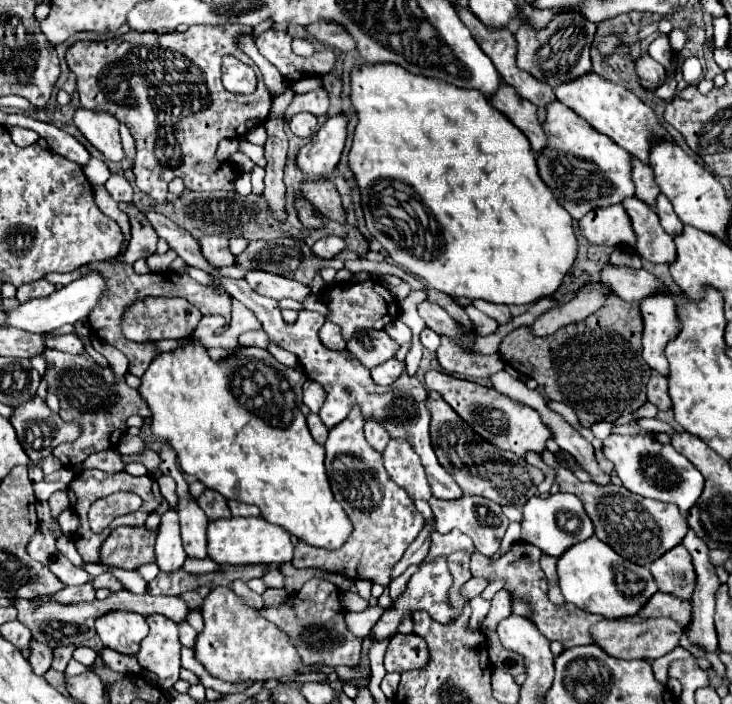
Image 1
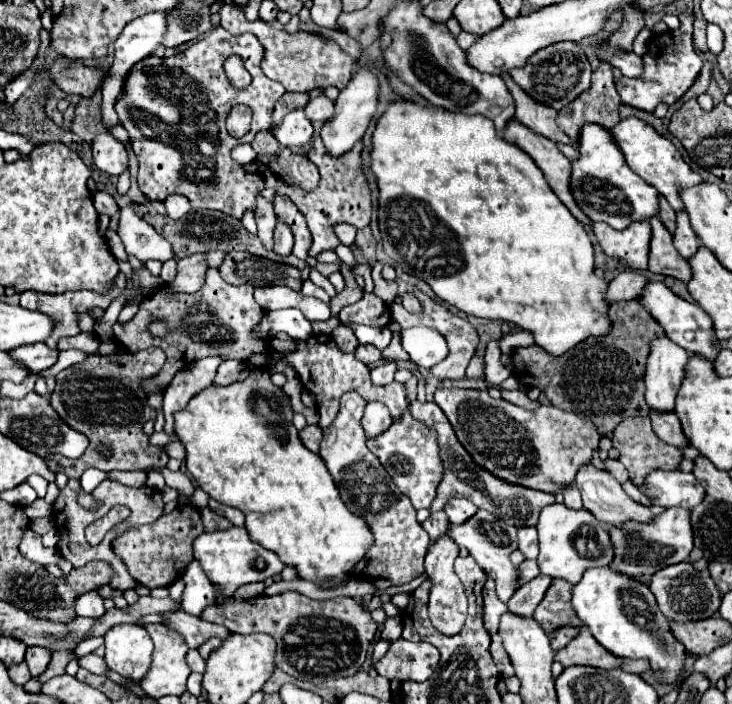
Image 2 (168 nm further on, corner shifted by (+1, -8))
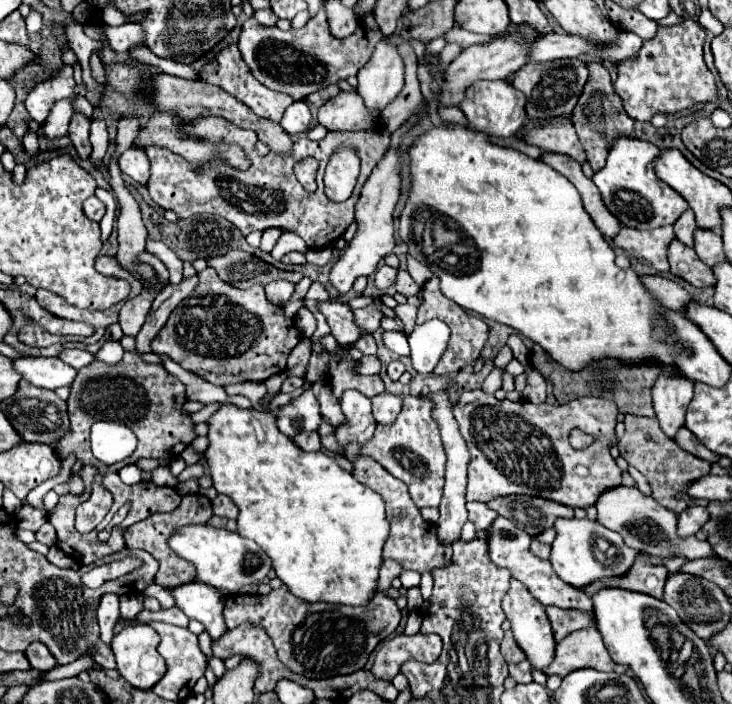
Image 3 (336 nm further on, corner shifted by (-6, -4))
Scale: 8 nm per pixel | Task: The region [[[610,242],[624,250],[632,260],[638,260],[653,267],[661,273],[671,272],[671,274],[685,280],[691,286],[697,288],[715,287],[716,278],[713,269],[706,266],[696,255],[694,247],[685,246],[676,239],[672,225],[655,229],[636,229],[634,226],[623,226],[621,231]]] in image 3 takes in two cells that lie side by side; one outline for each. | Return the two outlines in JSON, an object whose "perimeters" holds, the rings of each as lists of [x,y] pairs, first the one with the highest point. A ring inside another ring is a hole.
{"perimeters":[[[[672,225],[645,230],[623,226],[610,242],[623,249],[632,260],[648,264],[658,272],[667,273],[670,271],[668,248],[675,239]]],[[[673,240],[668,248],[668,262],[671,274],[685,280],[695,289],[715,287],[713,269],[699,259],[694,247]]]]}

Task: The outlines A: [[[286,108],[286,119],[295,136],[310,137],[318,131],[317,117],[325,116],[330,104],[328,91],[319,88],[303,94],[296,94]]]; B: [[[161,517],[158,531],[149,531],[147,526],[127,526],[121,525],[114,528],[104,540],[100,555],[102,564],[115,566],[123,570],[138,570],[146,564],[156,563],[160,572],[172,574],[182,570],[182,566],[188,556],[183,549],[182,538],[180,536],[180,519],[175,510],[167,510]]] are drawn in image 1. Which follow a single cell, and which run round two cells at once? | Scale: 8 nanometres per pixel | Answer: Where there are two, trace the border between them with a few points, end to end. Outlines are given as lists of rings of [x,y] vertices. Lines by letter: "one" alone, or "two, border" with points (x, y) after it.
A: two, border (316, 117), (309, 111), (299, 111), (287, 120)
B: two, border (157, 531), (153, 547), (156, 562)

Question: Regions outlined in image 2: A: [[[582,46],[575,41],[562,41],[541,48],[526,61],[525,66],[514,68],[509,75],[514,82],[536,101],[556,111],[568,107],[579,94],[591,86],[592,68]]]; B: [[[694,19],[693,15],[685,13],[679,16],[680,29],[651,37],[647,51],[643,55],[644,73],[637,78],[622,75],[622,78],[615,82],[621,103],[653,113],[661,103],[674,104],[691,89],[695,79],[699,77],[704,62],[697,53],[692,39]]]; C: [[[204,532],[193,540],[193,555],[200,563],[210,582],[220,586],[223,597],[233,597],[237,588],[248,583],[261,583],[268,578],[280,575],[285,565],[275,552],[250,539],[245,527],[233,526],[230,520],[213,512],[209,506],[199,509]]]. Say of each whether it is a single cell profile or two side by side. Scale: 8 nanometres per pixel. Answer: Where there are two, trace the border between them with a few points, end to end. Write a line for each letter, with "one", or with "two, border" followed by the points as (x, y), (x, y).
A: one
B: one
C: two, border (232, 525), (225, 529), (205, 531)

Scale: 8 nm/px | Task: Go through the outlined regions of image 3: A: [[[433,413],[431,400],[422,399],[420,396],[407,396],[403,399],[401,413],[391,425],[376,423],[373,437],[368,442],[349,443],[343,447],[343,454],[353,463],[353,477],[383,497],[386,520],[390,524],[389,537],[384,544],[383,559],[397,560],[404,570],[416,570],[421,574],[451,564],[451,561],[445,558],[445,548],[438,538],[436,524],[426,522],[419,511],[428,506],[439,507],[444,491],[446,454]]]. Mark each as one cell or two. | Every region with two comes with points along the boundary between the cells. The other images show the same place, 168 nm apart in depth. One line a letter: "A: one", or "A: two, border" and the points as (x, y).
A: two, border (351, 460), (358, 455), (372, 457), (406, 486), (410, 498), (420, 508)

